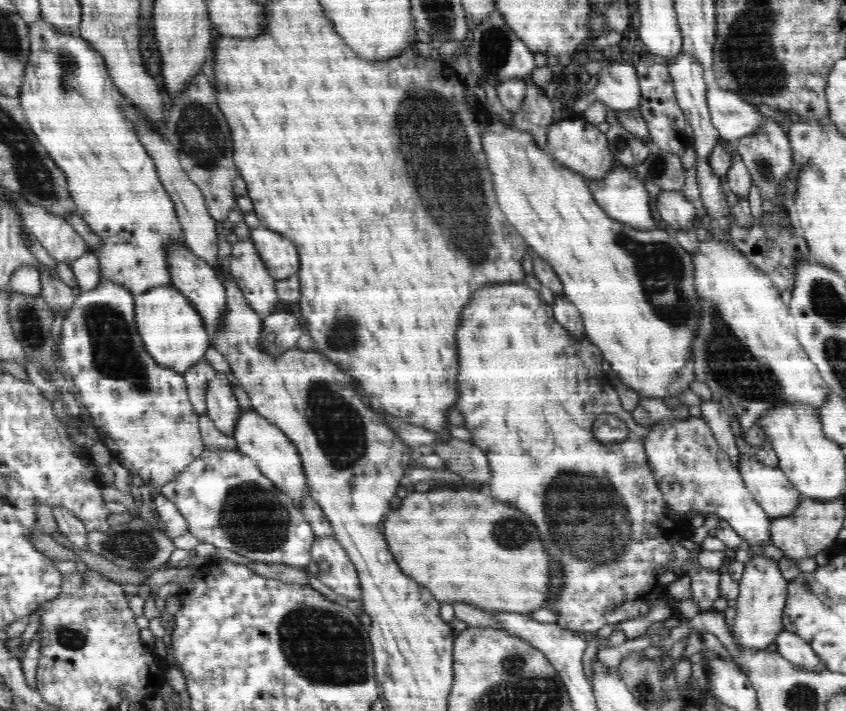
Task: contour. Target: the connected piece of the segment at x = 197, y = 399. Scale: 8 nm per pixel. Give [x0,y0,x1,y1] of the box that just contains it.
[183,357,217,415]

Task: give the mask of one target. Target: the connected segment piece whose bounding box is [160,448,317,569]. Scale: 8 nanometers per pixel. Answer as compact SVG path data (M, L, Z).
M205 448L194 462L190 462L172 482L161 486L160 490L165 498L178 507L180 514L187 520L189 532L201 542L236 552L254 564L287 564L302 569L311 561L310 549L317 537L311 524L294 504L292 497L278 489L262 474L254 460L238 450L211 451Z

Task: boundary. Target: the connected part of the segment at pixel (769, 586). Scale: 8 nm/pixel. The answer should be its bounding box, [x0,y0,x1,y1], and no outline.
[730,549,788,650]

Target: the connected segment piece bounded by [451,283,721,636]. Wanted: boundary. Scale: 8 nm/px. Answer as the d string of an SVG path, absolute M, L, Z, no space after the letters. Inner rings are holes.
M525 283L486 285L482 287L482 290L478 290L474 296L476 298L470 300L470 306L466 306L462 310L462 322L460 322L460 328L458 328L458 334L456 334L456 338L458 338L458 364L460 364L460 370L458 370L458 400L451 408L458 410L464 416L464 428L471 434L469 441L486 452L491 470L489 481L485 486L487 493L498 501L512 505L526 514L526 517L530 517L534 521L538 533L540 533L540 538L544 540L544 546L546 546L550 558L558 560L563 568L562 580L564 584L560 588L560 595L554 600L553 605L559 615L557 624L561 628L568 628L578 634L590 636L606 625L648 616L652 612L654 604L658 604L666 596L668 586L680 580L685 574L692 580L691 598L694 603L699 605L700 612L713 611L714 602L720 598L721 574L718 571L703 569L698 564L697 557L691 565L688 563L691 558L688 540L694 530L690 529L686 514L678 514L664 502L658 483L653 477L653 471L643 445L643 440L646 438L651 426L636 424L632 413L622 406L617 390L611 382L608 382L609 379L606 377L605 371L602 370L602 360L604 360L602 351L586 336L581 339L572 337L562 325L556 322L551 305L540 299L539 291L531 289ZM598 414L614 414L614 416L618 416L628 427L629 434L627 438L622 442L616 441L606 444L596 440L592 433L592 424L596 422Z

